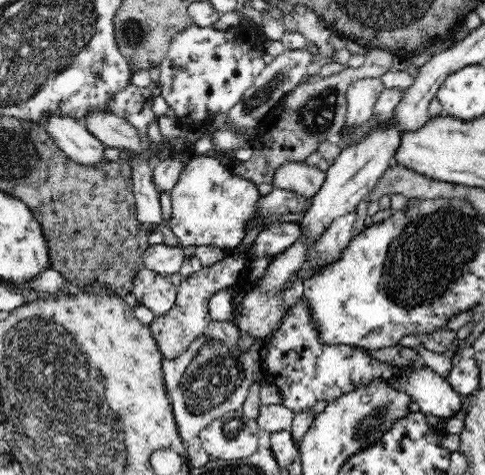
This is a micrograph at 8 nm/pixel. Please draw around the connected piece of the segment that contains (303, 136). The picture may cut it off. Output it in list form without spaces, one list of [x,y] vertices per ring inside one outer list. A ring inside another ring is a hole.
[[[344,66],[338,74],[327,77],[318,77],[295,86],[283,102],[274,106],[270,113],[264,118],[263,128],[268,131],[269,145],[266,140],[257,148],[253,148],[253,156],[247,162],[234,160],[230,171],[236,176],[251,180],[254,184],[274,182],[276,171],[286,163],[305,163],[305,158],[318,150],[322,142],[340,142],[340,132],[345,127],[347,120],[347,98],[346,90],[349,85],[359,80],[361,70]]]

